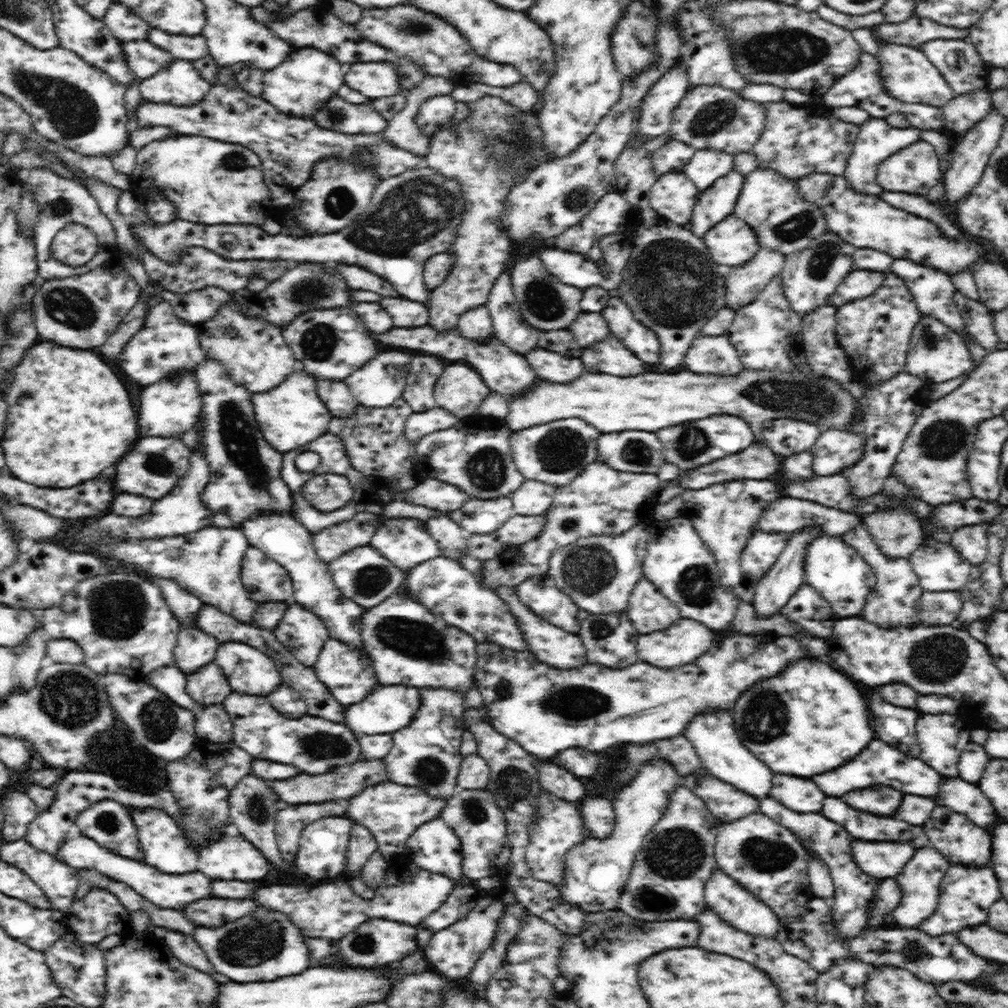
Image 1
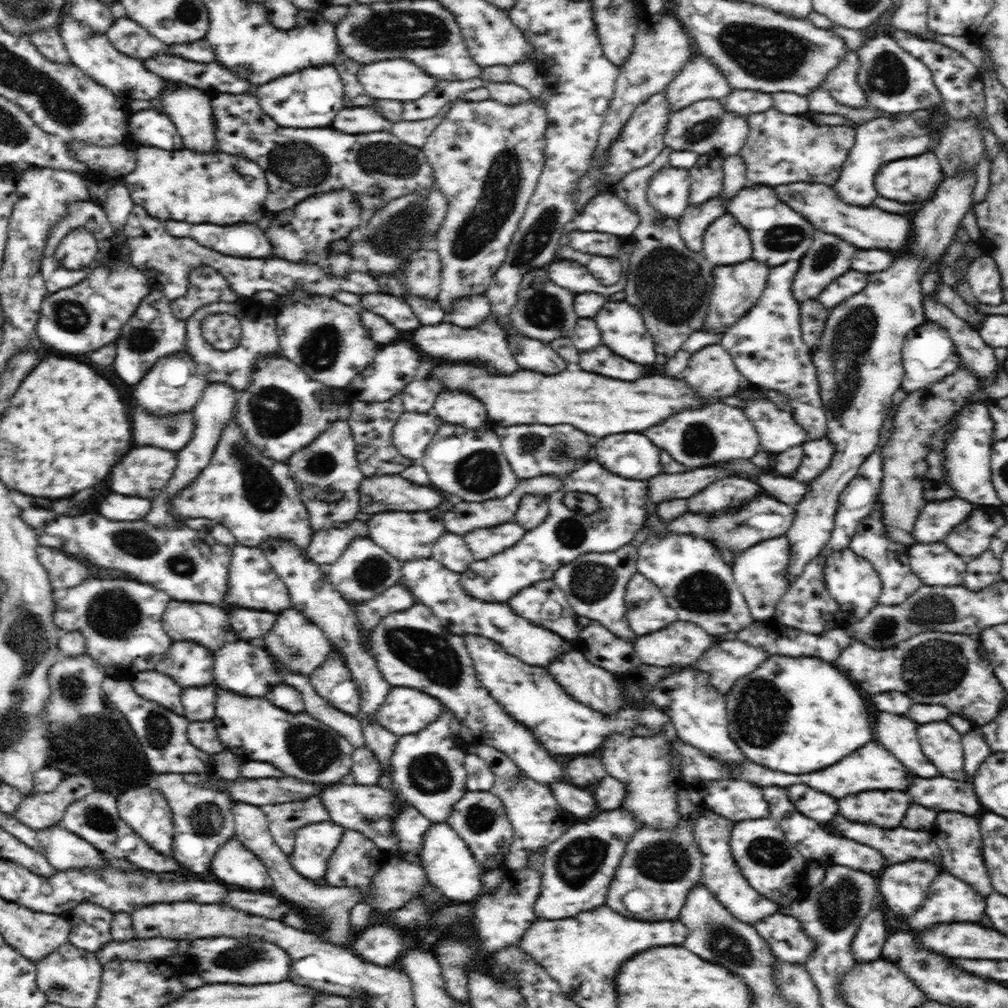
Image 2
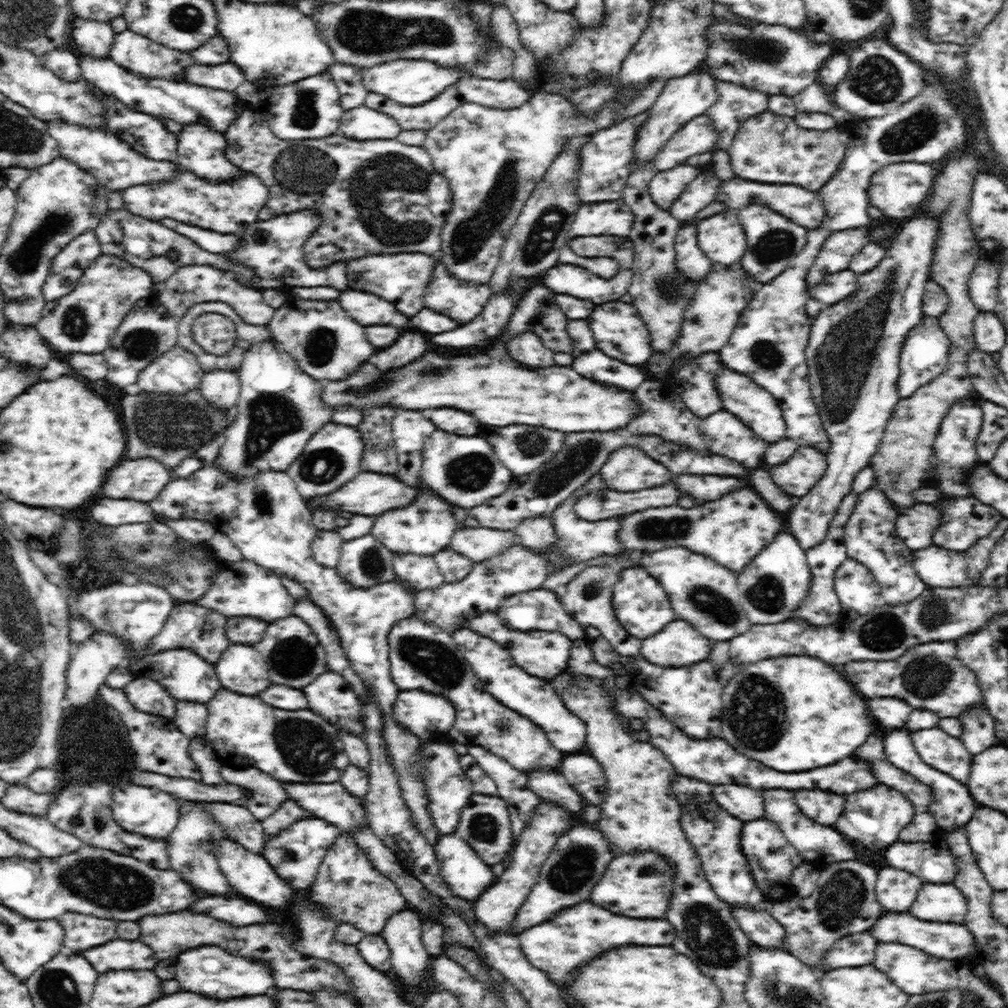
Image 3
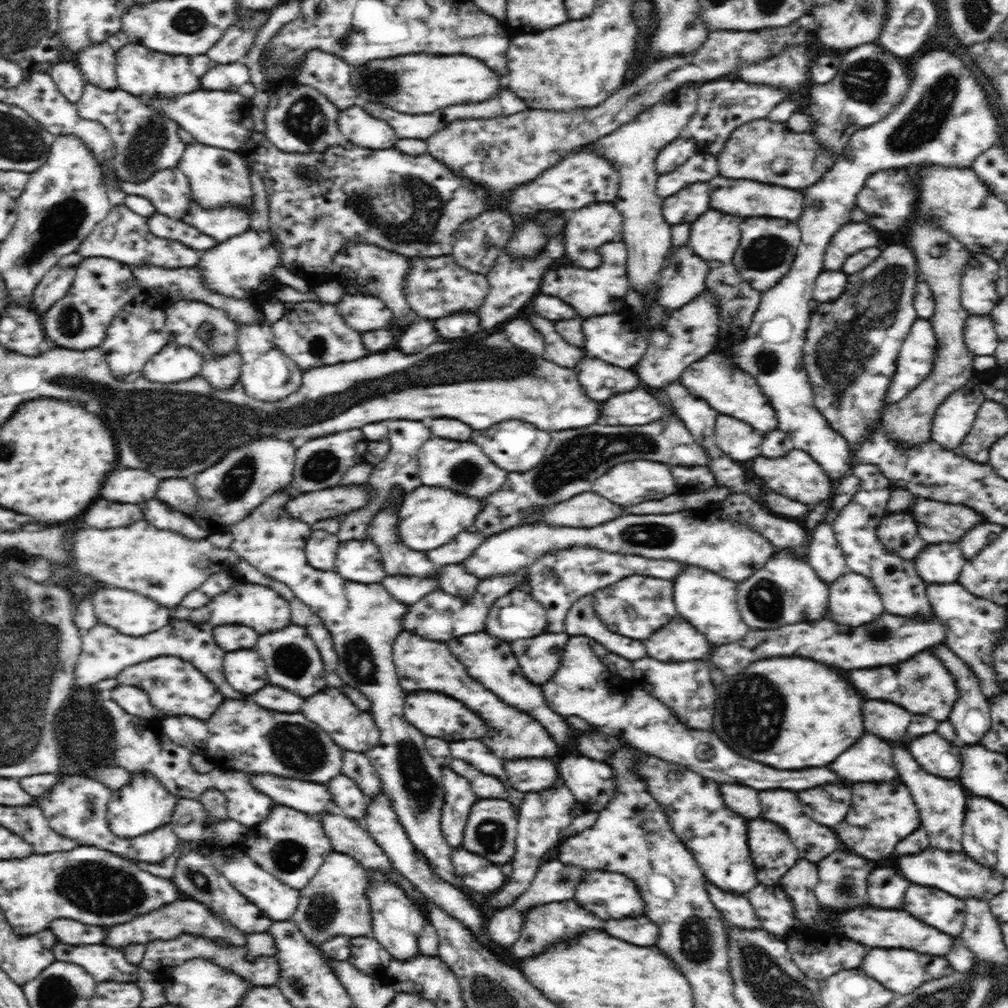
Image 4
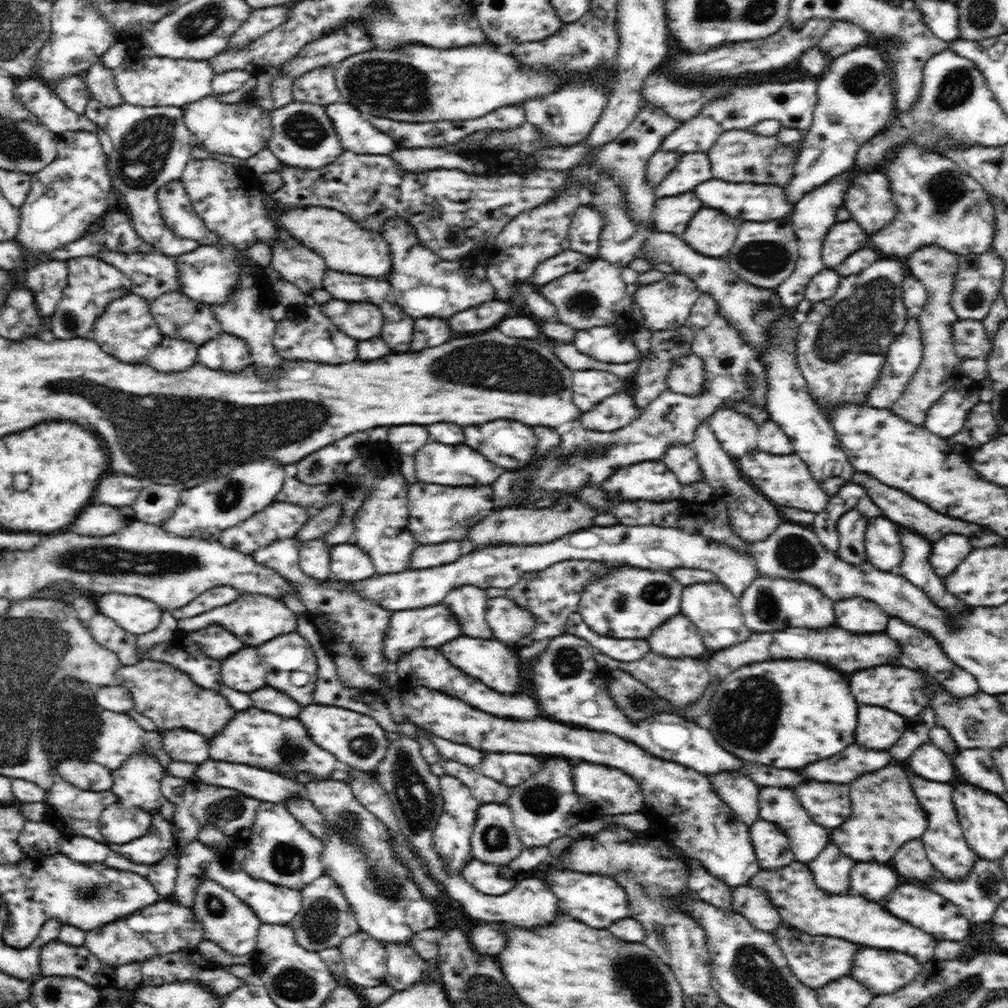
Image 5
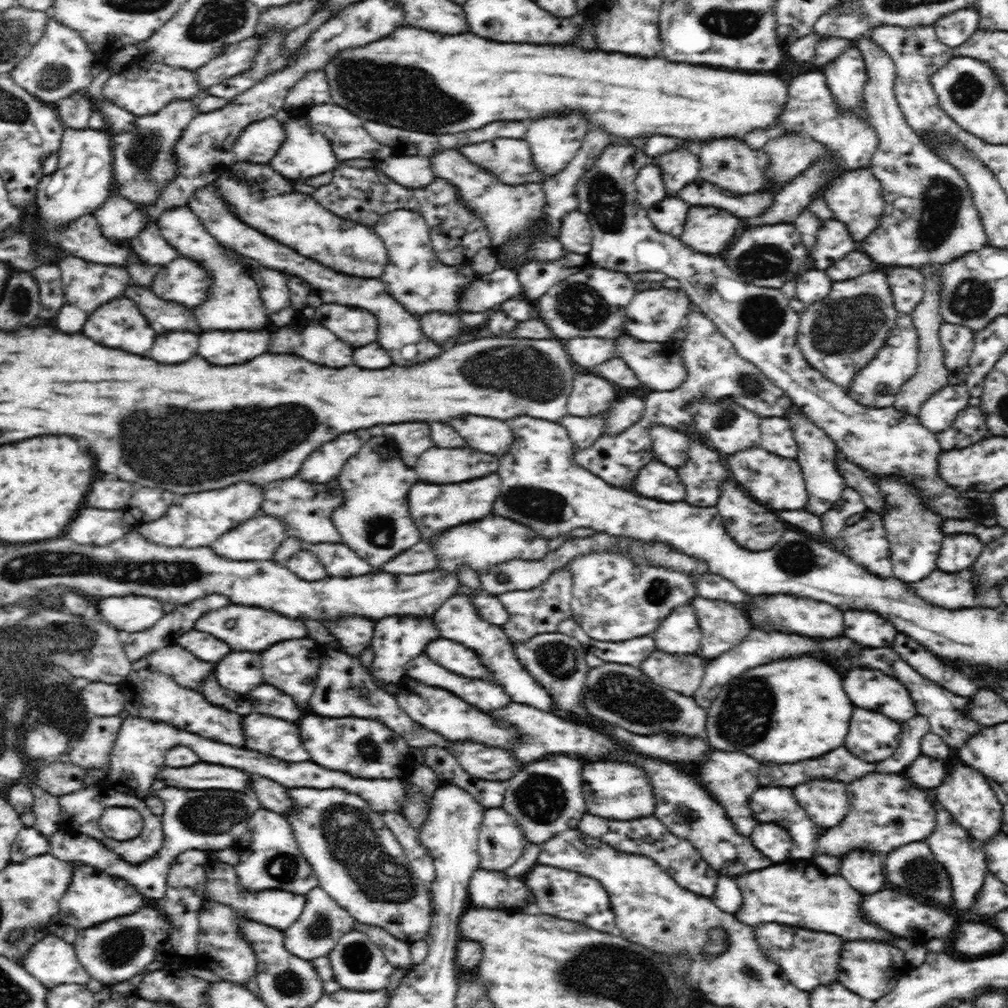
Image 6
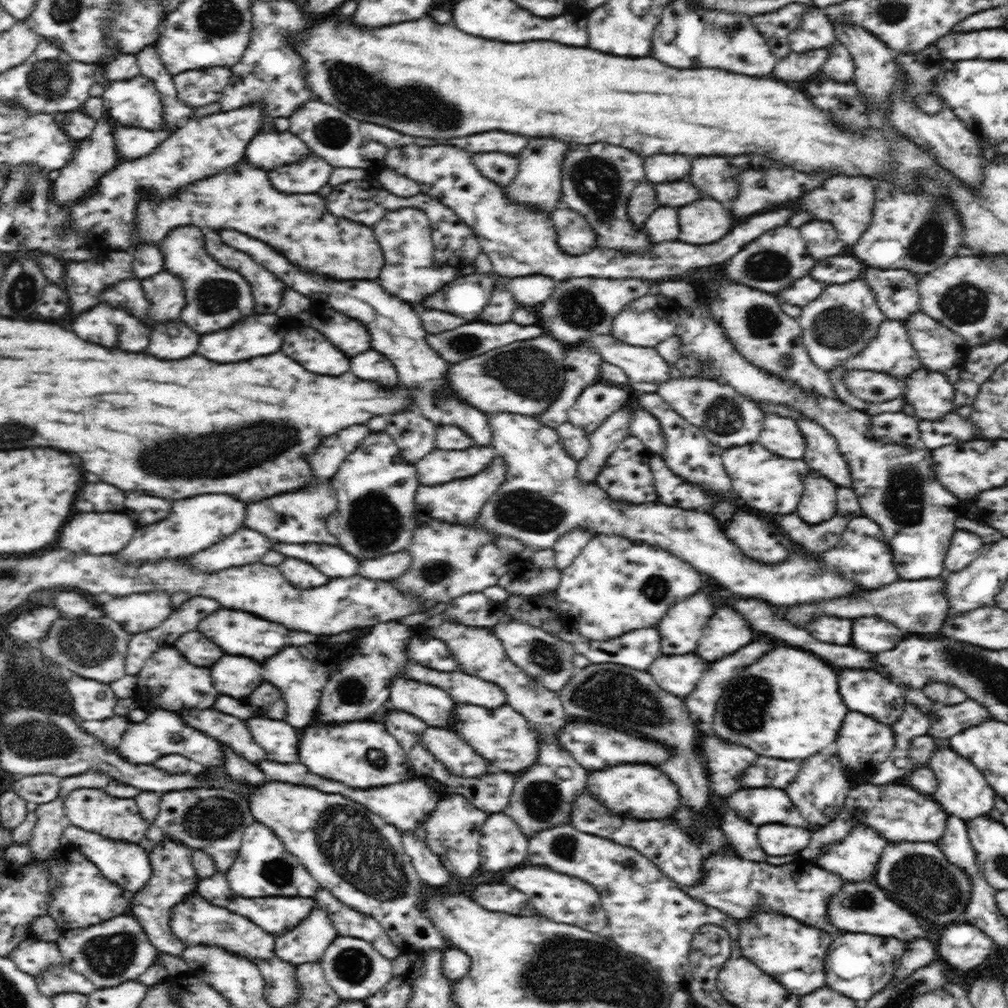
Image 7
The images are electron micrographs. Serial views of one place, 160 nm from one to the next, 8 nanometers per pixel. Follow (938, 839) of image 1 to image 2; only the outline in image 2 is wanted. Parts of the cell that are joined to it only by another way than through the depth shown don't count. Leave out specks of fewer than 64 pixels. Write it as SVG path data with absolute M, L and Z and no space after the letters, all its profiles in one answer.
M937 812L936 820L928 831L941 851L942 867L945 872L966 881L984 898L992 894L994 890L991 876L982 857L982 837L978 816L968 816L961 812Z

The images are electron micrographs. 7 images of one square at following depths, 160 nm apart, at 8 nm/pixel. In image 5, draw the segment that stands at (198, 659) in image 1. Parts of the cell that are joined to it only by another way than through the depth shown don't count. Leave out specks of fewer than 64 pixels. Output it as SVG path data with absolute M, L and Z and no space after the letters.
M149 658L132 666L122 665L110 685L127 688L131 692L136 712L154 721L161 733L186 729L212 738L236 714L236 710L228 706L228 700L224 696L196 686L188 674L184 674L175 666Z

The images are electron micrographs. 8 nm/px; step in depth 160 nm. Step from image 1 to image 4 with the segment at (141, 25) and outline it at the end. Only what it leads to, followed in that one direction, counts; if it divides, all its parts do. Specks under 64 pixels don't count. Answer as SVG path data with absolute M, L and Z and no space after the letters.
M126 44L115 52L117 88L134 96L182 96L186 92L200 89L200 78L217 64L208 55L168 55L143 44Z

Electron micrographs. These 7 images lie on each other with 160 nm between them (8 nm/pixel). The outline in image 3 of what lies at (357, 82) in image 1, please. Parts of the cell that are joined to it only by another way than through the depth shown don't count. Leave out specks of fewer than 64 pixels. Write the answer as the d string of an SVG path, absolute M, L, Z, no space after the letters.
M394 60L386 64L372 65L372 68L364 68L362 82L368 92L382 94L394 103L402 106L420 106L428 100L434 100L438 94L442 94L450 84L456 84L467 76L469 72L460 71L460 67L438 67L436 64L428 64L428 60Z

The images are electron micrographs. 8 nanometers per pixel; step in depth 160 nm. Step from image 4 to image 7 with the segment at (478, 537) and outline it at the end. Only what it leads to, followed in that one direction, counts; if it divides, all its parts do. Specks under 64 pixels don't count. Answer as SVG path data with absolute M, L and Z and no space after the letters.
M406 550L373 559L359 559L356 575L368 580L392 580L400 576L411 563Z

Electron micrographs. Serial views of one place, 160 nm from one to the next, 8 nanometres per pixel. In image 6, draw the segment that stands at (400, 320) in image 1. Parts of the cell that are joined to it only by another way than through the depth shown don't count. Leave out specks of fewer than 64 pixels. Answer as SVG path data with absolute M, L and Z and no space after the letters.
M320 306L316 308L314 318L354 348L366 346L376 340L378 324L370 312L344 306Z

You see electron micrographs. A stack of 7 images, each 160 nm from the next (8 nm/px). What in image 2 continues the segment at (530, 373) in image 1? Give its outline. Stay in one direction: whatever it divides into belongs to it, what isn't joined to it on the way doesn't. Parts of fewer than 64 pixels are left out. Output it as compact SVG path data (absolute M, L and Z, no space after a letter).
M490 314L488 320L484 320L484 324L477 324L472 328L462 328L455 324L440 324L440 326L422 326L416 332L410 334L410 340L426 354L444 358L444 360L458 360L458 362L476 362L486 366L492 372L500 372L500 374L512 374L516 372L520 366L514 362L514 356L508 344L508 336L504 332L504 326L500 328L500 323L496 317Z

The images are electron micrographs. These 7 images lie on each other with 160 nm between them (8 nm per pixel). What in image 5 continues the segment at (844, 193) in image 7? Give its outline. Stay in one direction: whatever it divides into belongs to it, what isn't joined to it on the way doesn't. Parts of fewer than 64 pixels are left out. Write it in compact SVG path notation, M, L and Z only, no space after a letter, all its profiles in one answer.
M880 170L868 171L852 182L844 195L843 207L850 212L851 219L871 235L895 218L898 208L892 196L887 176Z

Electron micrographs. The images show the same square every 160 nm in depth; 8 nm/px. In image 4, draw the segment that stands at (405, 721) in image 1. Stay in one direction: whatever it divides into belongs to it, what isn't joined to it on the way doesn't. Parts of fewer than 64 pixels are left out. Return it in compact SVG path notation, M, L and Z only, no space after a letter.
M432 691L410 692L404 703L404 718L426 737L435 736L449 743L458 740L478 740L480 742L480 738L487 736L489 732L489 728L480 724L482 722L480 716L472 716L472 712L464 708L464 703Z

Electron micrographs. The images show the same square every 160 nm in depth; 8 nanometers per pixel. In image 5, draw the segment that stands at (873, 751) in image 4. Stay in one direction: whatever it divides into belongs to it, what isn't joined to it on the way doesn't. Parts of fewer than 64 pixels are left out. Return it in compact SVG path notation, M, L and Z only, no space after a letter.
M852 744L842 754L830 756L828 760L818 760L816 764L808 764L808 768L802 768L802 772L808 772L808 780L850 784L852 780L856 780L856 776L880 770L888 766L888 762L888 752L862 750L860 746Z

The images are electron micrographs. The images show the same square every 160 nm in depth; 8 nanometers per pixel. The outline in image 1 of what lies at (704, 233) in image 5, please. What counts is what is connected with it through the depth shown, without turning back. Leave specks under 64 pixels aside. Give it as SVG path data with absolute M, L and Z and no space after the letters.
M734 214L710 228L702 240L714 263L723 269L742 267L761 248L750 225Z

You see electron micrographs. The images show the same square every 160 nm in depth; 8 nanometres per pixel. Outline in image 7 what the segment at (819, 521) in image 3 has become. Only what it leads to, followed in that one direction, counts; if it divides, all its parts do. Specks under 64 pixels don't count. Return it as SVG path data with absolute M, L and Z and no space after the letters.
M865 280L832 284L826 286L816 300L801 308L801 314L796 320L802 329L802 343L812 362L822 371L836 370L836 366L842 366L847 358L860 352L886 320L884 313L878 308L874 292L868 286Z

